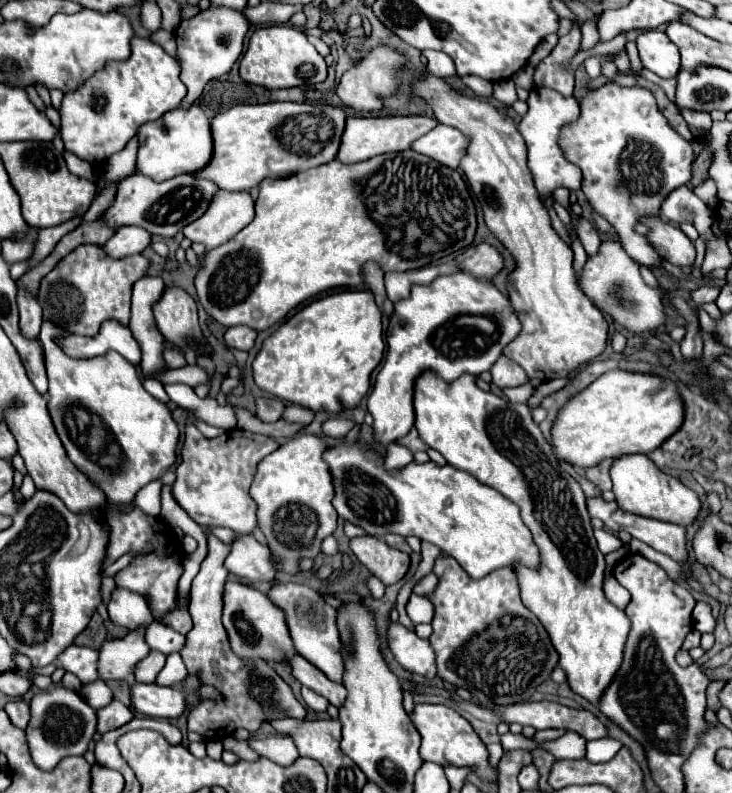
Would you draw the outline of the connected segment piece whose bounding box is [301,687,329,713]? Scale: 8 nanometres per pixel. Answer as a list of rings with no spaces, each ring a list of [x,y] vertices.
[[[301,687],[301,695],[303,695],[305,705],[307,705],[311,711],[315,711],[315,713],[323,713],[323,711],[327,711],[329,703],[325,701],[325,697],[321,697],[321,695],[317,695],[317,693],[305,689],[305,687]]]

